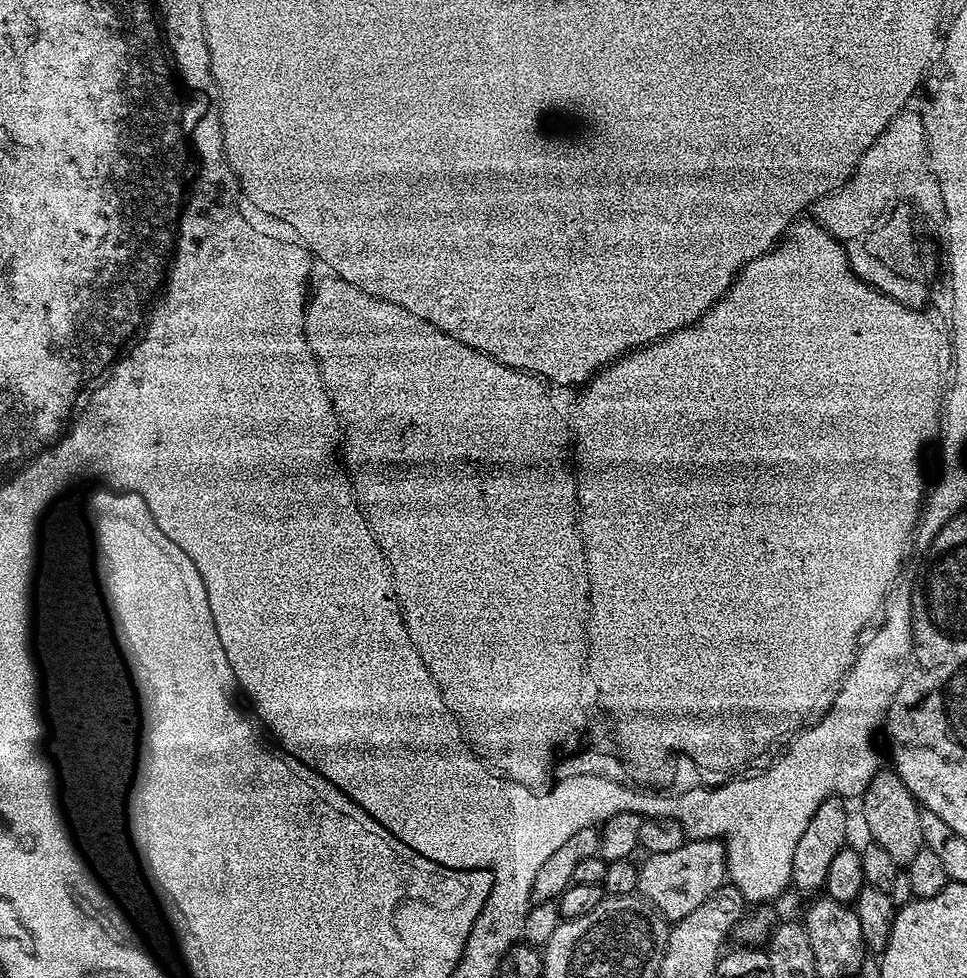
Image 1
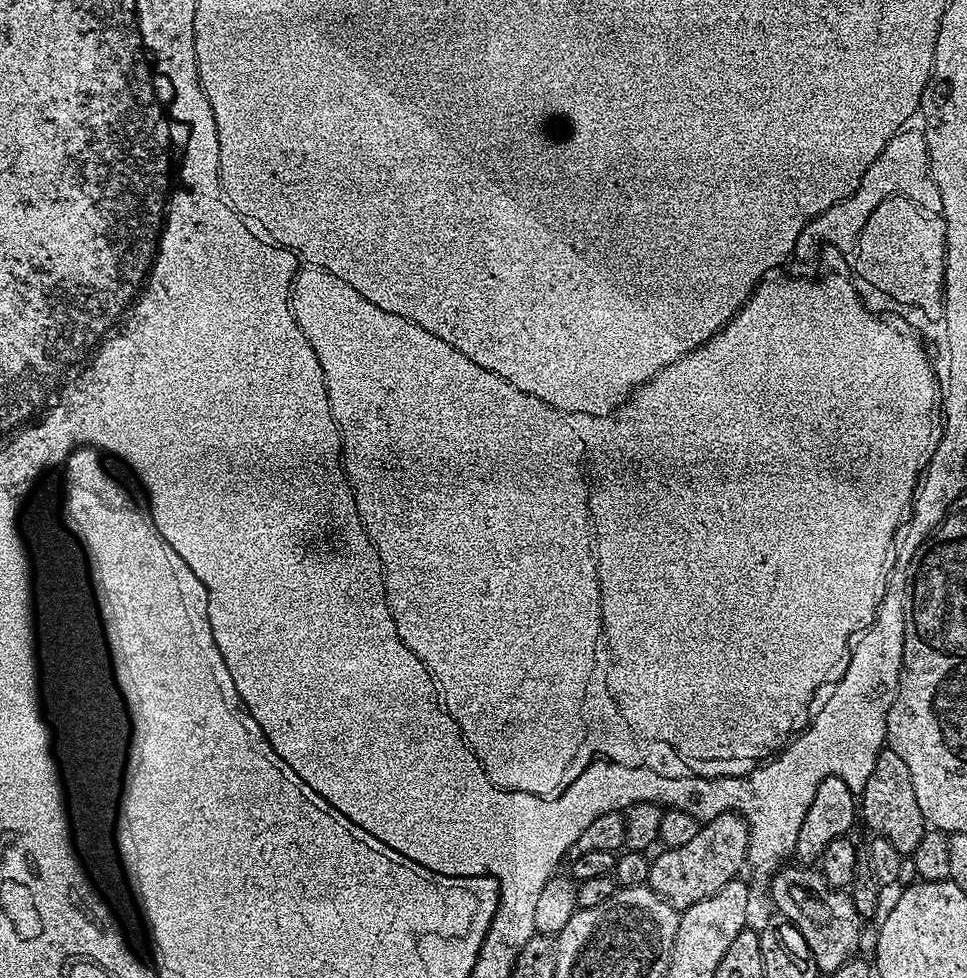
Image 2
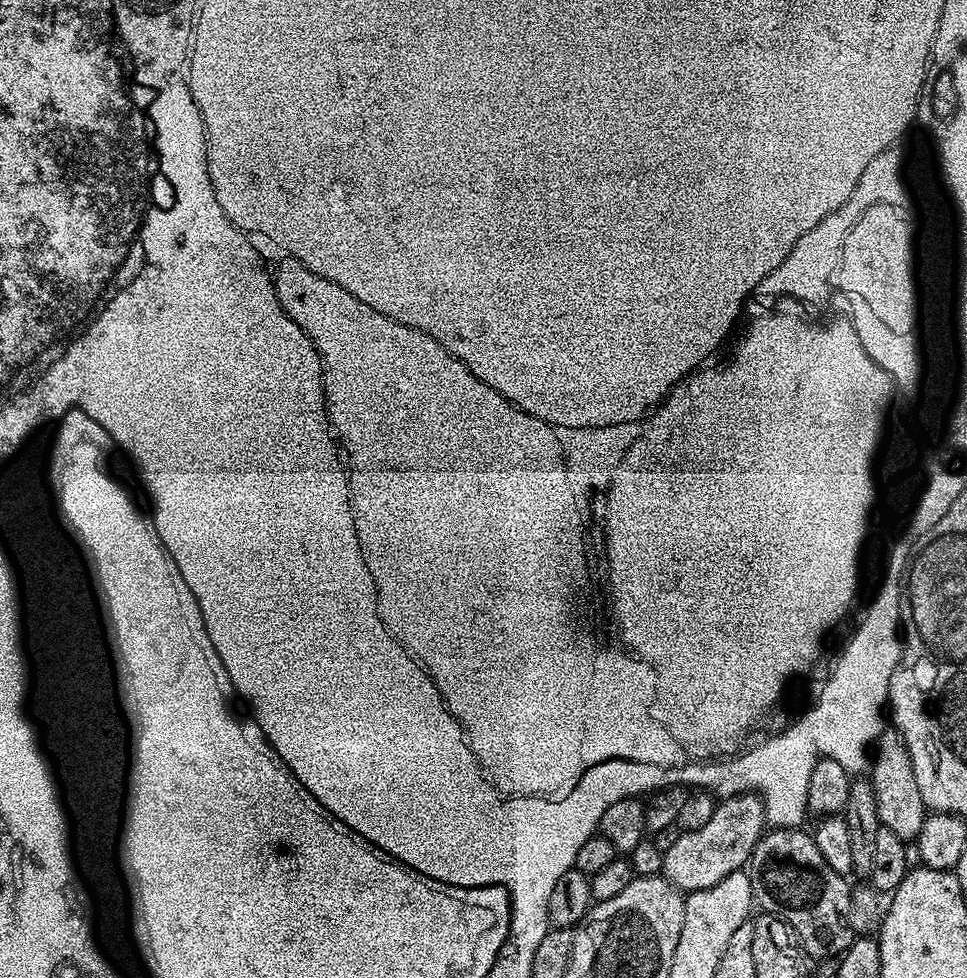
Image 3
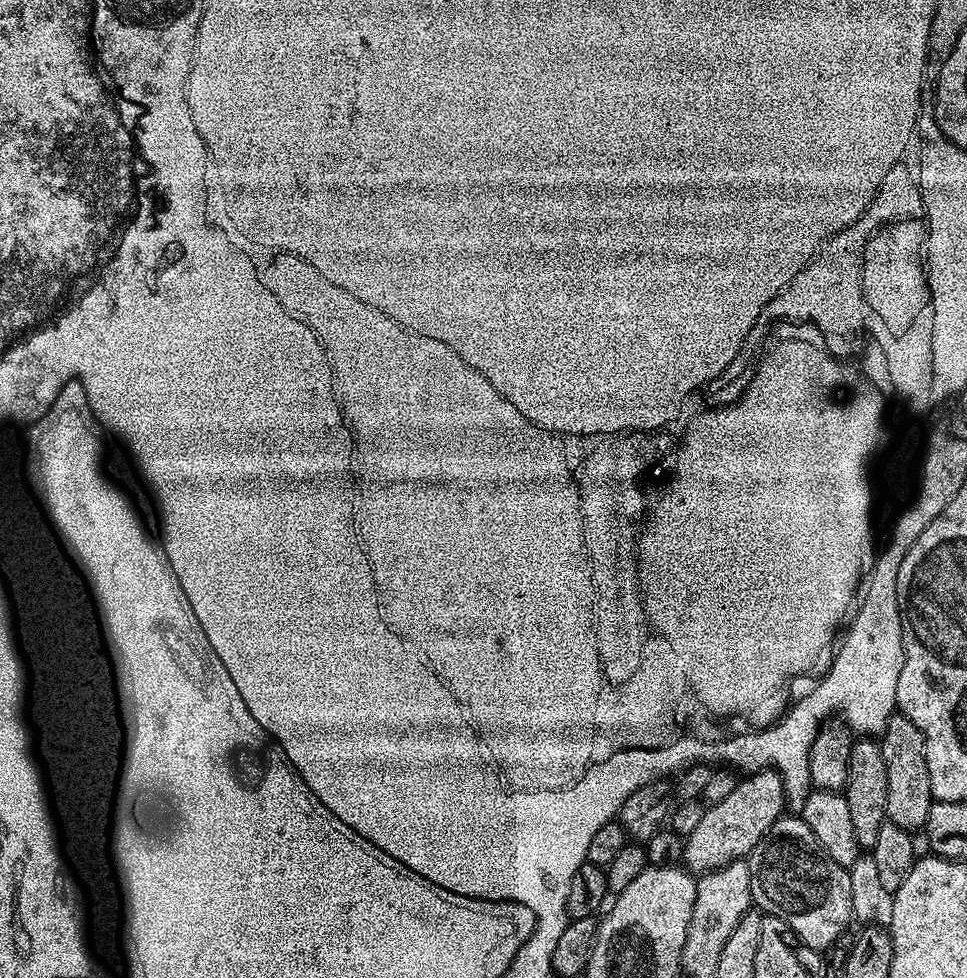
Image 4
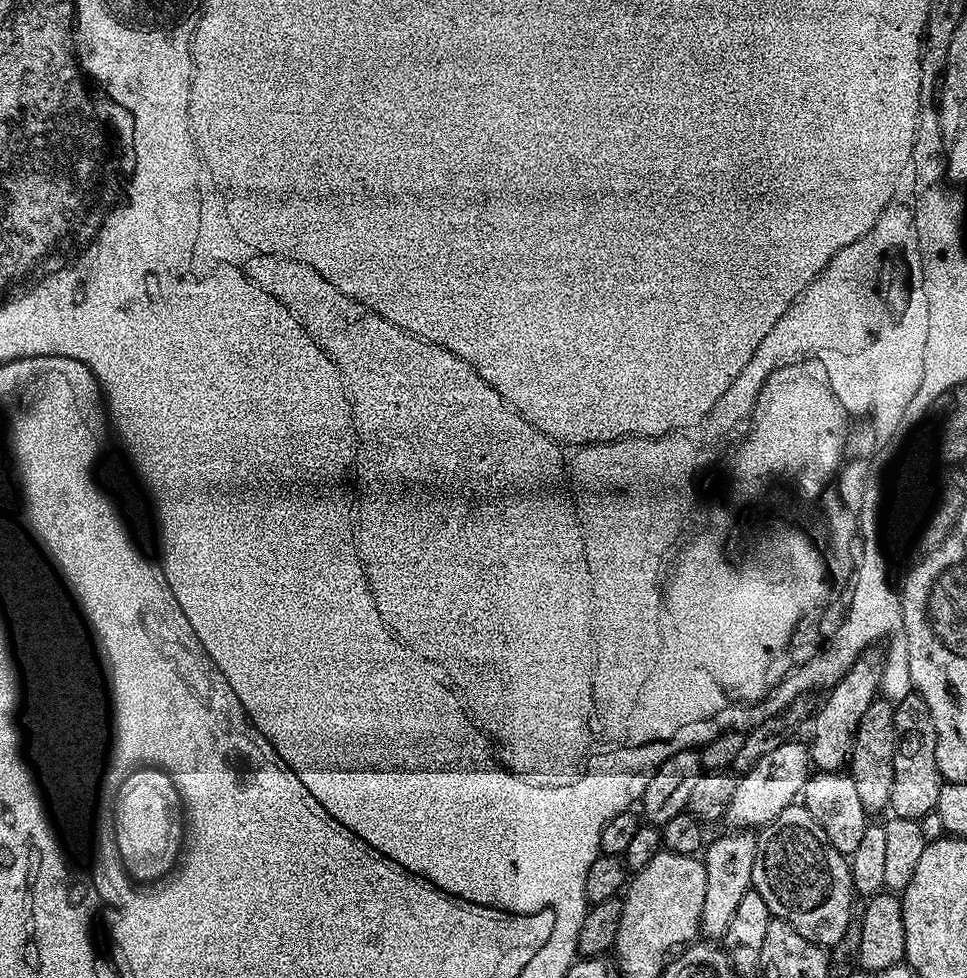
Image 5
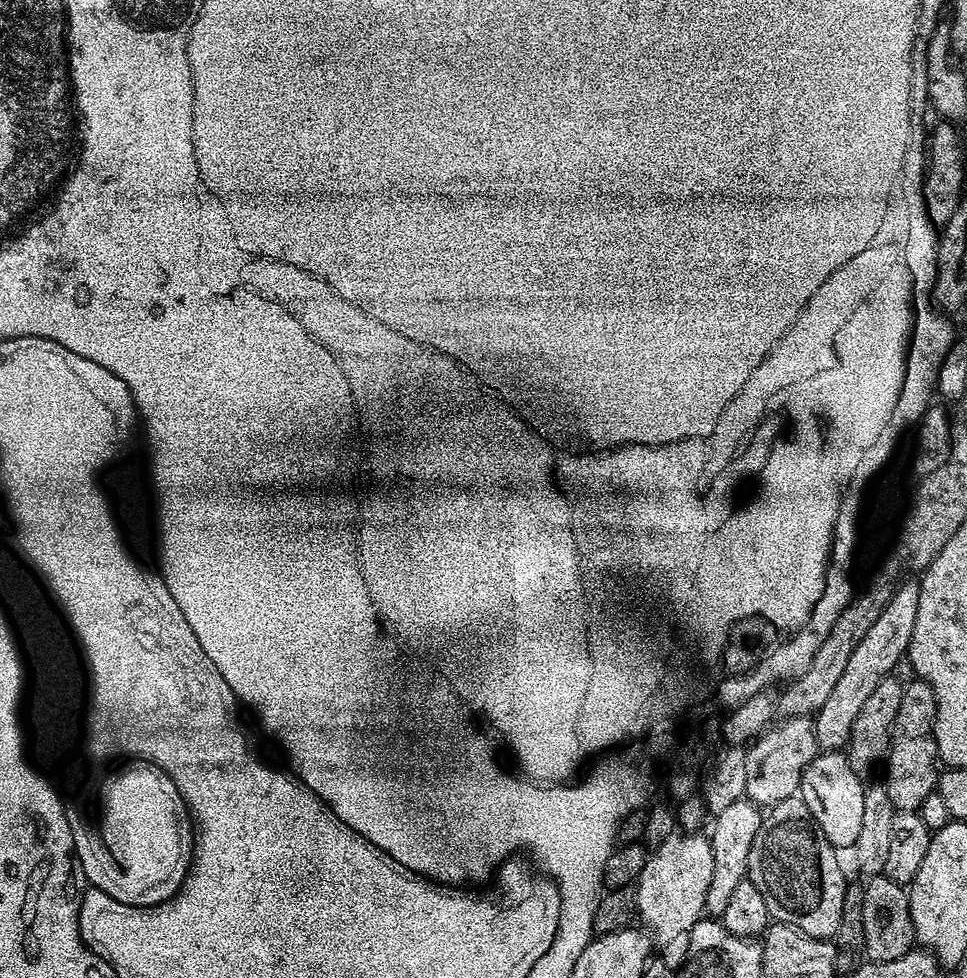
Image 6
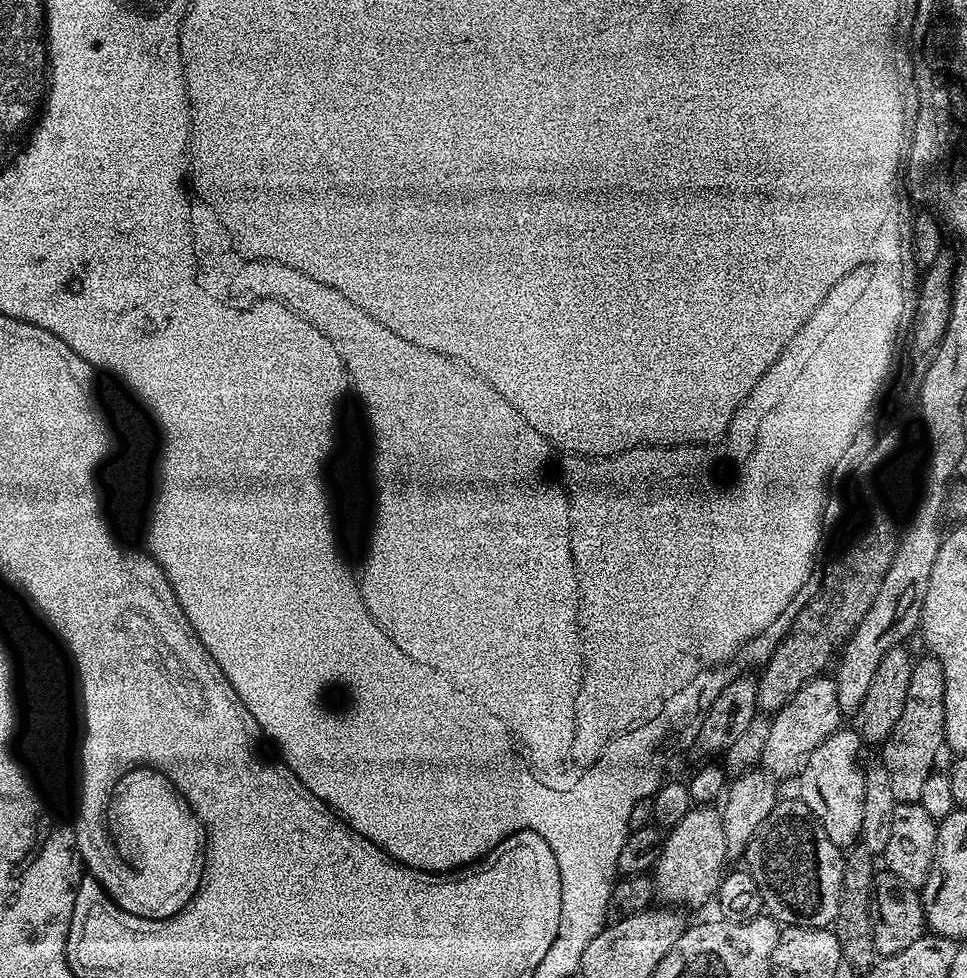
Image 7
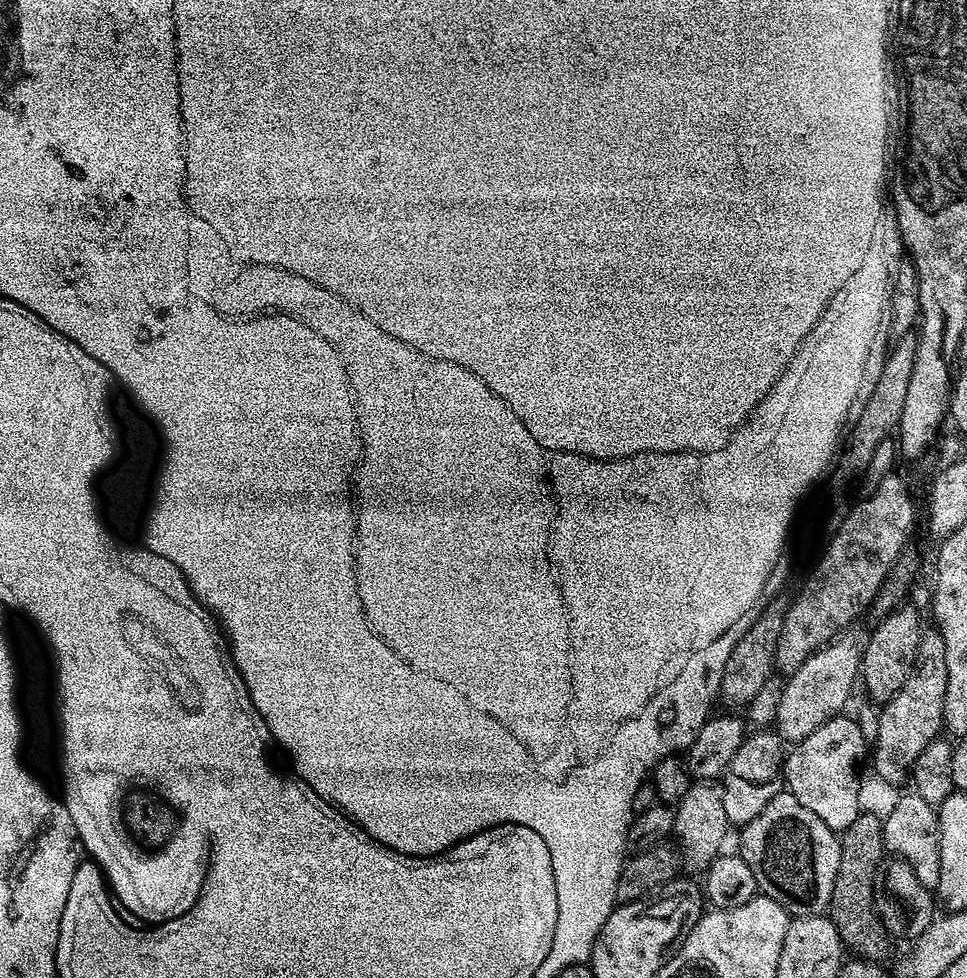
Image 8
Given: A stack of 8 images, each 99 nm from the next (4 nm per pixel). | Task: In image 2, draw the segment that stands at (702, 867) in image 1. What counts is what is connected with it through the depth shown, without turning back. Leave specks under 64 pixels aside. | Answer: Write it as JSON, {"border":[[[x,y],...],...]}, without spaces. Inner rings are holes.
{"border":[[[727,812],[718,818],[707,821],[698,830],[698,835],[691,842],[677,848],[666,848],[662,858],[652,862],[648,875],[647,887],[654,889],[671,908],[683,910],[694,906],[694,902],[702,902],[702,898],[710,898],[710,894],[718,894],[722,886],[737,879],[741,875],[740,867],[745,867],[748,858],[748,823],[737,812]]]}

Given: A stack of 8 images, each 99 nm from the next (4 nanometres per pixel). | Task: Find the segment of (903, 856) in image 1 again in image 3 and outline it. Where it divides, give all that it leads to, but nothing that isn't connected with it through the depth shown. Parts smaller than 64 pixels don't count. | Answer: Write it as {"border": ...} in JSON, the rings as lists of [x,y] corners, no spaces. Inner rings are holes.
{"border":[[[885,727],[880,733],[880,739],[870,760],[870,779],[878,798],[880,827],[894,830],[894,834],[898,834],[898,838],[906,842],[915,841],[917,834],[922,830],[926,809],[922,802],[922,794],[918,791],[918,781],[914,778],[910,754],[895,727]]]}

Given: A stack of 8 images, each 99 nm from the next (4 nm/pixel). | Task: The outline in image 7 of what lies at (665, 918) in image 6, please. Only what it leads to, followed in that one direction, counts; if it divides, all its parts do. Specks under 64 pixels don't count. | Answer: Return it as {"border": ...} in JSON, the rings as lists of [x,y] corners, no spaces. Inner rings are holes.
{"border":[[[692,806],[689,812],[677,825],[674,825],[664,836],[664,848],[656,859],[654,869],[654,888],[661,901],[672,906],[684,906],[680,904],[704,904],[711,901],[720,888],[720,881],[724,879],[726,865],[724,860],[729,859],[726,846],[726,834],[722,830],[722,818],[720,812],[712,806]]]}

